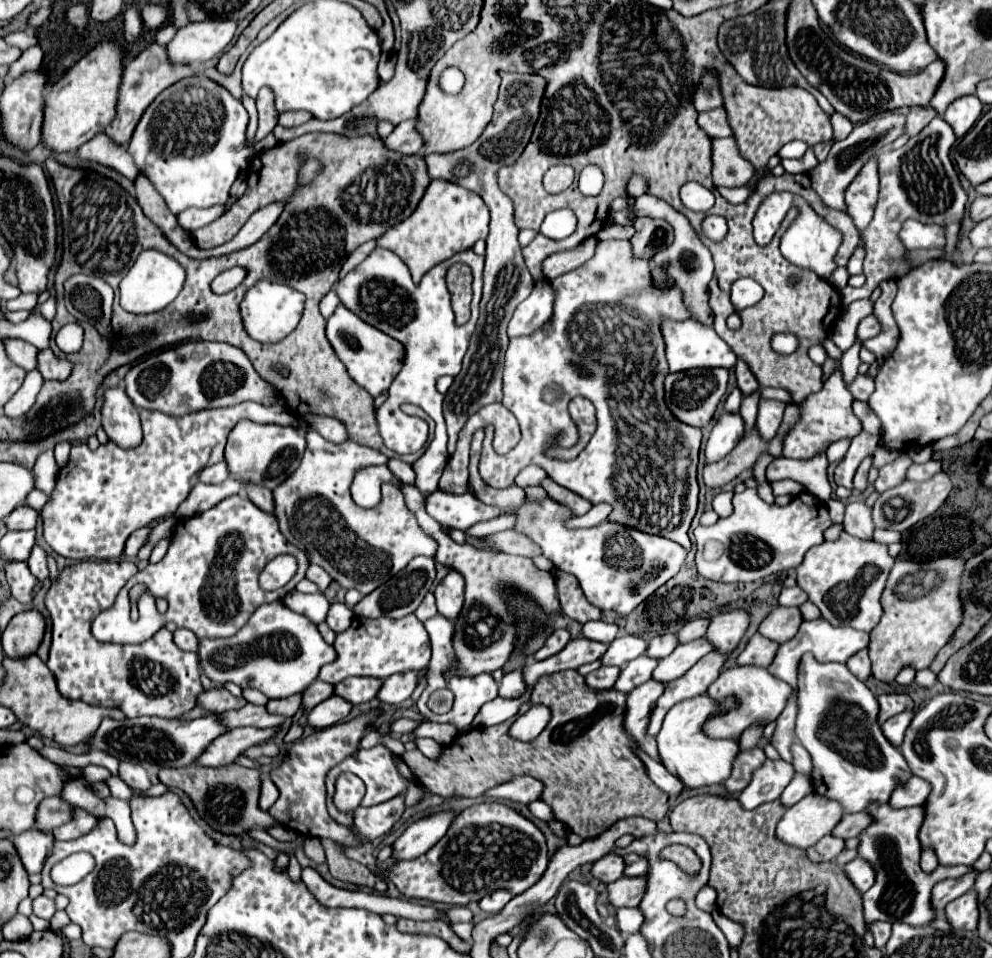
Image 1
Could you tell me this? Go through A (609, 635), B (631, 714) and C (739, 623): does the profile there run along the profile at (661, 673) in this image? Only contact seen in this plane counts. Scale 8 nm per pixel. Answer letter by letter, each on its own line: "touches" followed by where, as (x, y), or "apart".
A: apart
B: touches (658, 680)
C: touches (709, 641)

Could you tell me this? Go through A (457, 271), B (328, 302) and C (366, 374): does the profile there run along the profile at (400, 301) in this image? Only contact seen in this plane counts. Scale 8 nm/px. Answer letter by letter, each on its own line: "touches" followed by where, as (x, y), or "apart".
A: touches (471, 275)
B: touches (337, 296)
C: touches (382, 332)

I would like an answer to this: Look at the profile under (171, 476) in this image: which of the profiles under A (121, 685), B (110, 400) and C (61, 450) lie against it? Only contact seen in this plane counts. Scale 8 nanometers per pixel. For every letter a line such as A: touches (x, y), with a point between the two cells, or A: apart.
A: touches (98, 560)
B: touches (141, 434)
C: touches (68, 457)

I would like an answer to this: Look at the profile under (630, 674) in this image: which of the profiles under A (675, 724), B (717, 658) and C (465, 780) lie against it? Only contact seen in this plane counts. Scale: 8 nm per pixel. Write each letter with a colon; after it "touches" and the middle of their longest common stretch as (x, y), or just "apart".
A: apart
B: apart
C: touches (620, 690)

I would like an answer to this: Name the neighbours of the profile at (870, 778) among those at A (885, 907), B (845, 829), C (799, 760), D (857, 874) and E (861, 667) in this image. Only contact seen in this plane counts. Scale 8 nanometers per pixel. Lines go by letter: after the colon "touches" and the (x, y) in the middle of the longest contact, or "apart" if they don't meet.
A: touches (876, 803)
B: touches (855, 812)
C: touches (807, 753)
D: apart
E: touches (854, 674)

